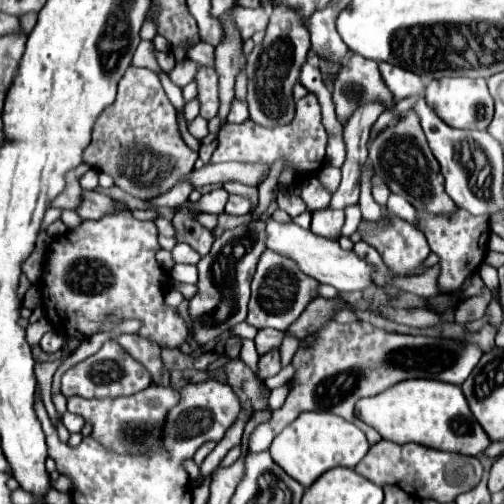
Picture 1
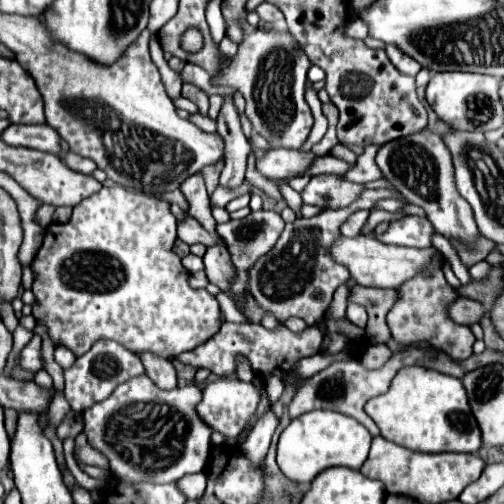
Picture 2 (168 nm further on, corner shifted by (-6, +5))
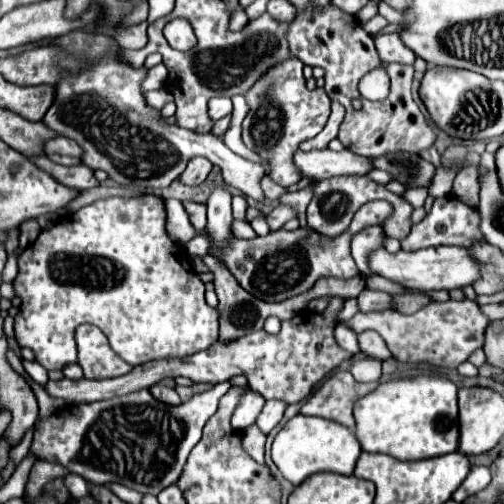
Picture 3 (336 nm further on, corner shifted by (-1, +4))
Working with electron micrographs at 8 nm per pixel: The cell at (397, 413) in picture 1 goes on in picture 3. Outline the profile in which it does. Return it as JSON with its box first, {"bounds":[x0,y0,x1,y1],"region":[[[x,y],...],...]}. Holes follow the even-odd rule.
{"bounds":[353,377,457,461],"region":[[[413,377],[387,381],[355,403],[353,417],[357,423],[355,435],[367,453],[377,451],[401,461],[417,461],[457,451],[457,387],[449,379]]]}

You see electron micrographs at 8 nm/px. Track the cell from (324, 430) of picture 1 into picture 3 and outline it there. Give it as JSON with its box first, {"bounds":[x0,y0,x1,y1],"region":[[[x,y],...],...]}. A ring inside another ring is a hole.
{"bounds":[271,415,361,485],"region":[[[297,415],[285,423],[285,427],[277,433],[271,459],[283,473],[287,481],[299,485],[305,477],[319,473],[319,471],[335,471],[341,475],[351,475],[353,467],[361,455],[361,445],[355,433],[335,421],[327,421],[323,417],[305,417]]]}

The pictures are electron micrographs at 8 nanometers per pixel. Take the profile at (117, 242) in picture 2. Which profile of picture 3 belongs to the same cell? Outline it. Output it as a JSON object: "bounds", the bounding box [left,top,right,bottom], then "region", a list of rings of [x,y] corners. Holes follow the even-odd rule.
{"bounds":[13,195,219,369],"region":[[[145,195],[145,197],[135,197],[135,199],[123,199],[123,197],[109,197],[109,199],[101,199],[95,201],[87,207],[81,207],[79,211],[59,219],[53,227],[43,229],[39,233],[39,237],[19,255],[19,273],[13,281],[13,289],[15,295],[21,299],[21,307],[19,313],[15,315],[15,339],[19,343],[19,347],[27,347],[33,351],[37,363],[41,363],[45,369],[63,369],[69,363],[77,363],[77,343],[75,343],[75,329],[83,323],[91,323],[97,325],[109,339],[111,349],[125,359],[129,365],[143,365],[147,361],[153,359],[167,359],[167,357],[187,357],[193,353],[199,353],[203,349],[209,349],[219,335],[219,323],[217,323],[217,309],[209,307],[205,303],[205,285],[199,279],[197,273],[193,273],[189,259],[185,255],[183,247],[177,247],[175,241],[171,241],[171,237],[167,235],[165,229],[165,207],[161,197],[155,195]]]}

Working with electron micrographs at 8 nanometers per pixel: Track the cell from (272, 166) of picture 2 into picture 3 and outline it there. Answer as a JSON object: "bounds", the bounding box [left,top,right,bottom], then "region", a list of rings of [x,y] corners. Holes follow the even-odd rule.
{"bounds":[295,149,373,179],"region":[[[321,149],[321,151],[309,151],[309,153],[297,151],[295,165],[307,177],[327,179],[335,175],[367,175],[373,169],[373,159],[351,153],[347,149],[339,153],[331,149]]]}

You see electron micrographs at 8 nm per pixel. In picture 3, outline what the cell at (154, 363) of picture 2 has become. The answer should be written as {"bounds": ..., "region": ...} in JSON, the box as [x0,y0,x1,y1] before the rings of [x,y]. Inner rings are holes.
{"bounds":[151,385,181,405],"region":[[[153,385],[151,389],[151,395],[157,399],[157,401],[163,401],[167,405],[179,405],[181,399],[179,395],[175,393],[175,389],[169,389],[169,387],[161,387],[161,385]]]}

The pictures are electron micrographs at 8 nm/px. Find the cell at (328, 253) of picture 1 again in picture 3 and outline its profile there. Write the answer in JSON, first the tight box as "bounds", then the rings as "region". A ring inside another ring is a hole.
{"bounds":[369,247,481,291],"region":[[[429,247],[413,253],[399,251],[395,255],[387,253],[385,249],[377,249],[369,257],[369,267],[377,275],[417,291],[449,291],[455,287],[463,289],[467,285],[473,285],[481,277],[481,263],[465,247]]]}

